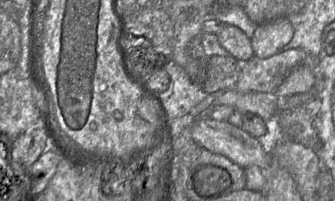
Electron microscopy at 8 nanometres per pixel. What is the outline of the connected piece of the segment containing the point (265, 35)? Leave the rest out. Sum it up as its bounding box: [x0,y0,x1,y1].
[250,17,293,58]

